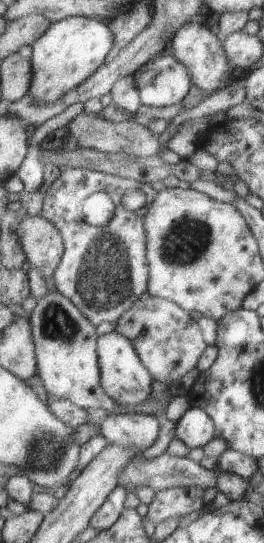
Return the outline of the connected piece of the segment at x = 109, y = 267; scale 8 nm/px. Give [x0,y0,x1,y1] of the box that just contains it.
[40,167,158,326]

